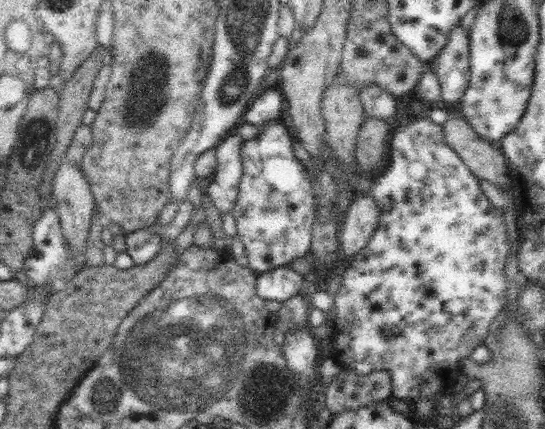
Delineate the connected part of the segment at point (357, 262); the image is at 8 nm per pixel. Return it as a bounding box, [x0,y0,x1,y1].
[330,113,511,408]

